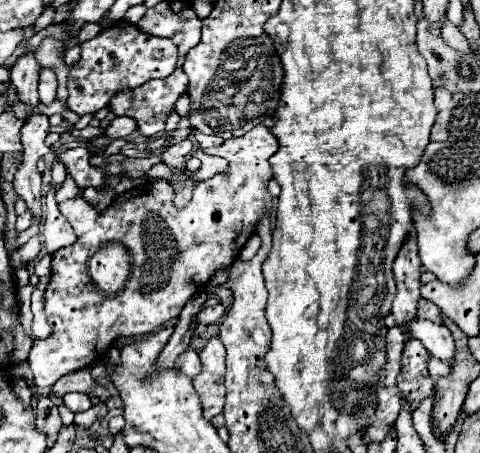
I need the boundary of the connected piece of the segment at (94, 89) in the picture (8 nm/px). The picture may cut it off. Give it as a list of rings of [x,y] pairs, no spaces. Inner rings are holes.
[[[114,24],[114,28],[108,28],[104,32],[100,32],[96,38],[88,40],[82,44],[82,58],[76,66],[70,68],[70,76],[68,76],[68,102],[66,106],[76,112],[78,116],[84,114],[94,114],[100,108],[104,108],[110,98],[122,90],[132,90],[142,86],[148,80],[154,78],[166,78],[174,72],[176,68],[176,44],[170,38],[158,38],[158,36],[146,36],[146,32],[138,30],[132,24]]]

